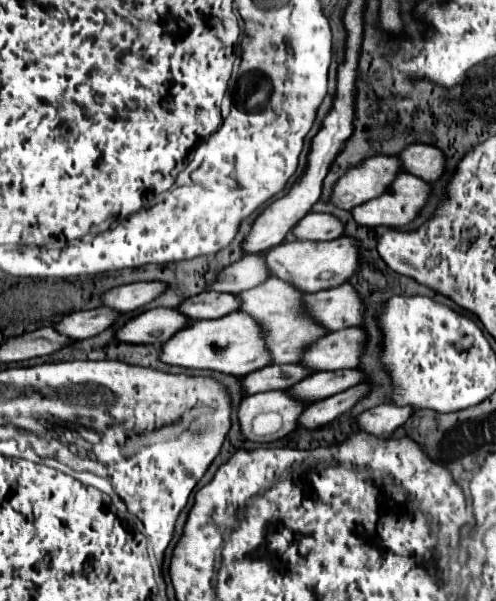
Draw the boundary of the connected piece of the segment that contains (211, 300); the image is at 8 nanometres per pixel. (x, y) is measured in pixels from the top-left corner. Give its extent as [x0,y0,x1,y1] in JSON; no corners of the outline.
[179,291,241,319]

